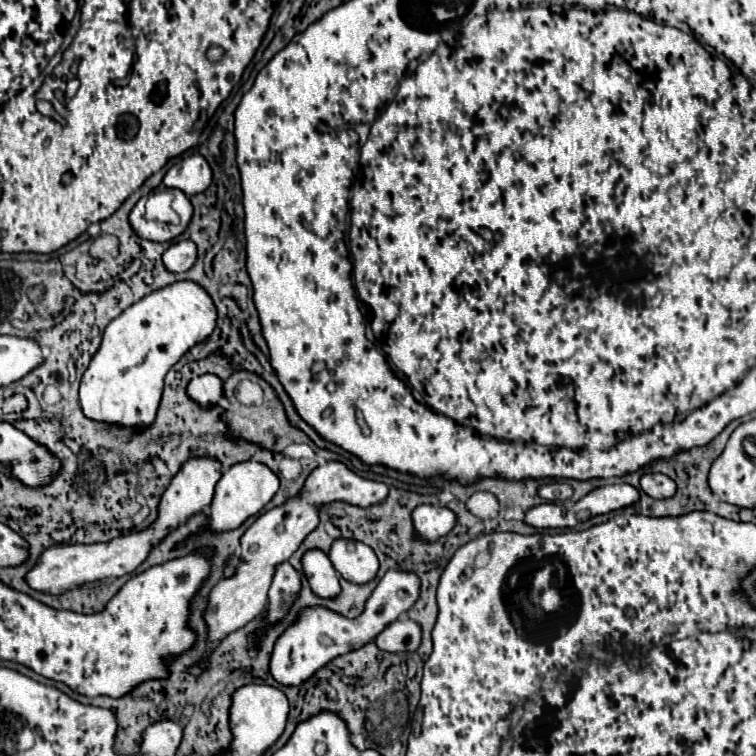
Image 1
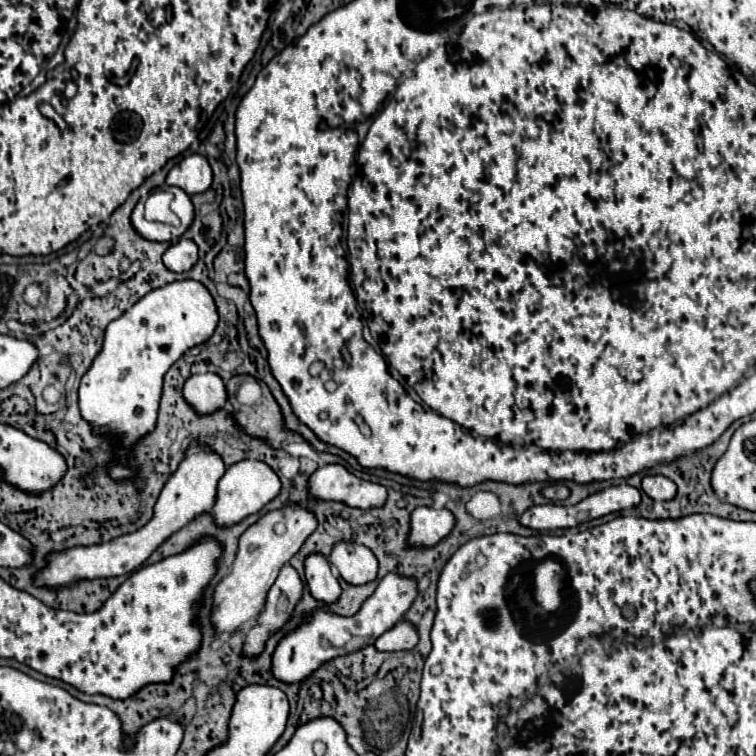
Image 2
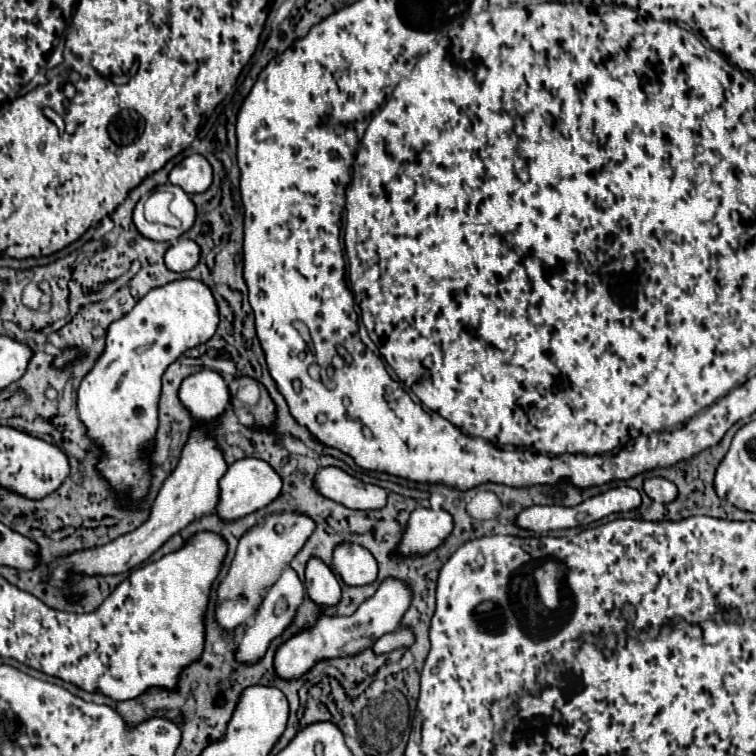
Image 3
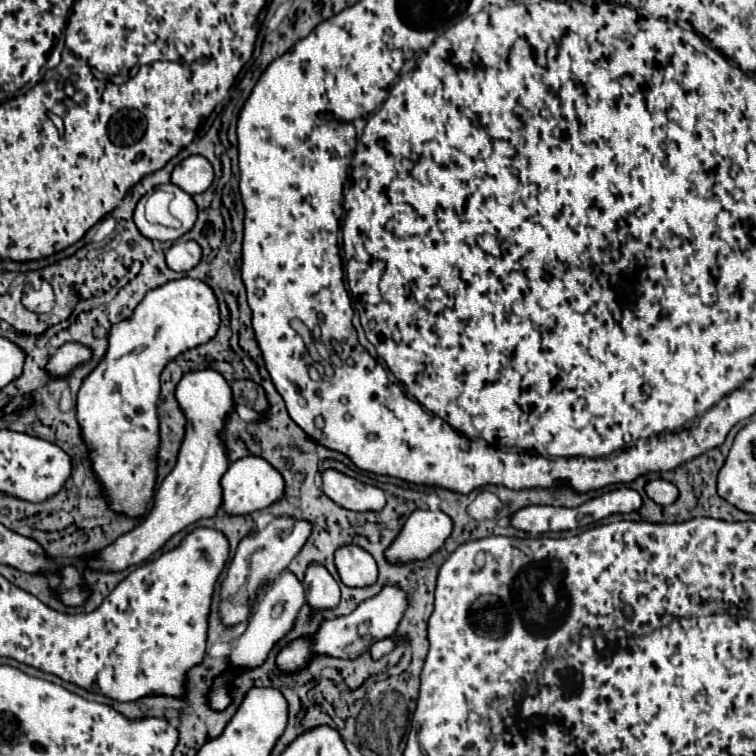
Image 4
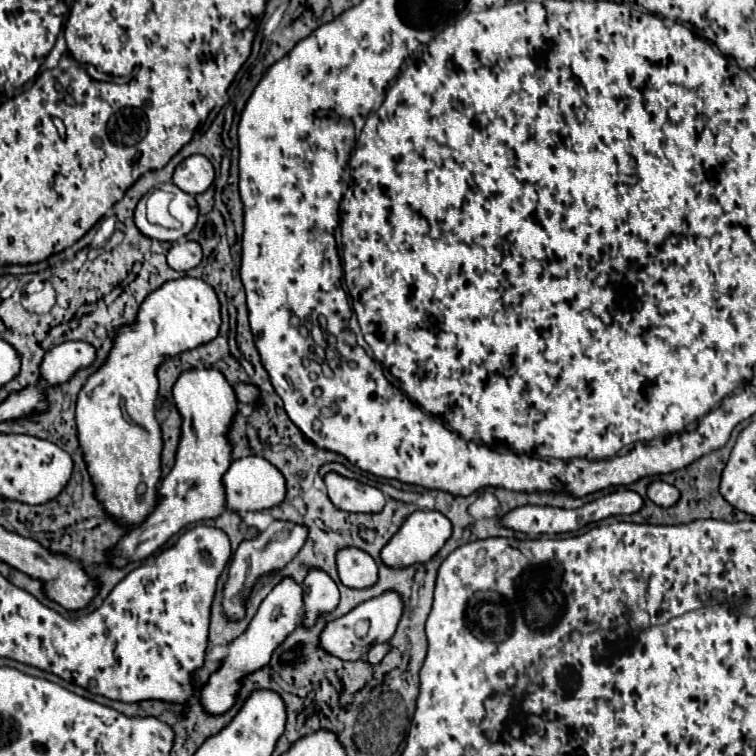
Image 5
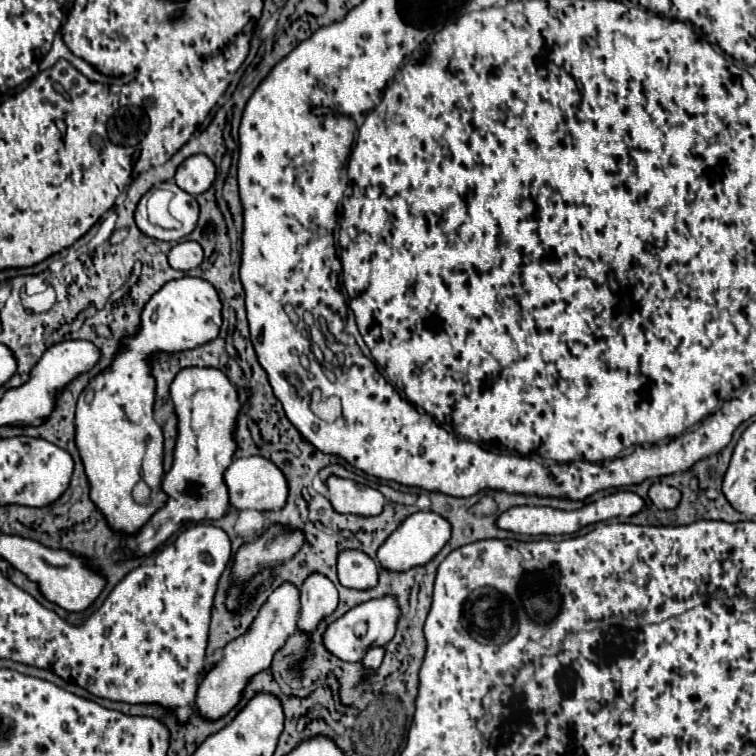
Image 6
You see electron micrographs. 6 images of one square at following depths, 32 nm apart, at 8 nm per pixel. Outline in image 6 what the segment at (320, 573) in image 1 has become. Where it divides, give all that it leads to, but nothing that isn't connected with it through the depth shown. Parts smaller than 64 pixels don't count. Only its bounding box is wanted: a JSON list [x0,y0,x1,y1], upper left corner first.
[298,574,338,636]

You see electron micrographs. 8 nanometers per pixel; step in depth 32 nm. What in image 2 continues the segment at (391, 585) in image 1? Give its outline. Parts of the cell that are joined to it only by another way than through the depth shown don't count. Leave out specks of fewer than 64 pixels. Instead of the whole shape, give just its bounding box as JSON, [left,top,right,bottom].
[272,574,416,682]

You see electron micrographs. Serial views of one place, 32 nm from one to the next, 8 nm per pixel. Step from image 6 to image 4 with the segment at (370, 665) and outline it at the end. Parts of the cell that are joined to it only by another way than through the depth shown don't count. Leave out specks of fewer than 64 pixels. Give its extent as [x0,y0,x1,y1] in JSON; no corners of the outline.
[370,638,394,660]

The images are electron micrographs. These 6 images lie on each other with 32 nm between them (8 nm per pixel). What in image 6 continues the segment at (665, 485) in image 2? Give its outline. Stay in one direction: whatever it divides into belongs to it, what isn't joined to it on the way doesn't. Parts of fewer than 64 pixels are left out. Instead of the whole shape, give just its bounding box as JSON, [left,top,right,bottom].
[648,484,680,510]

